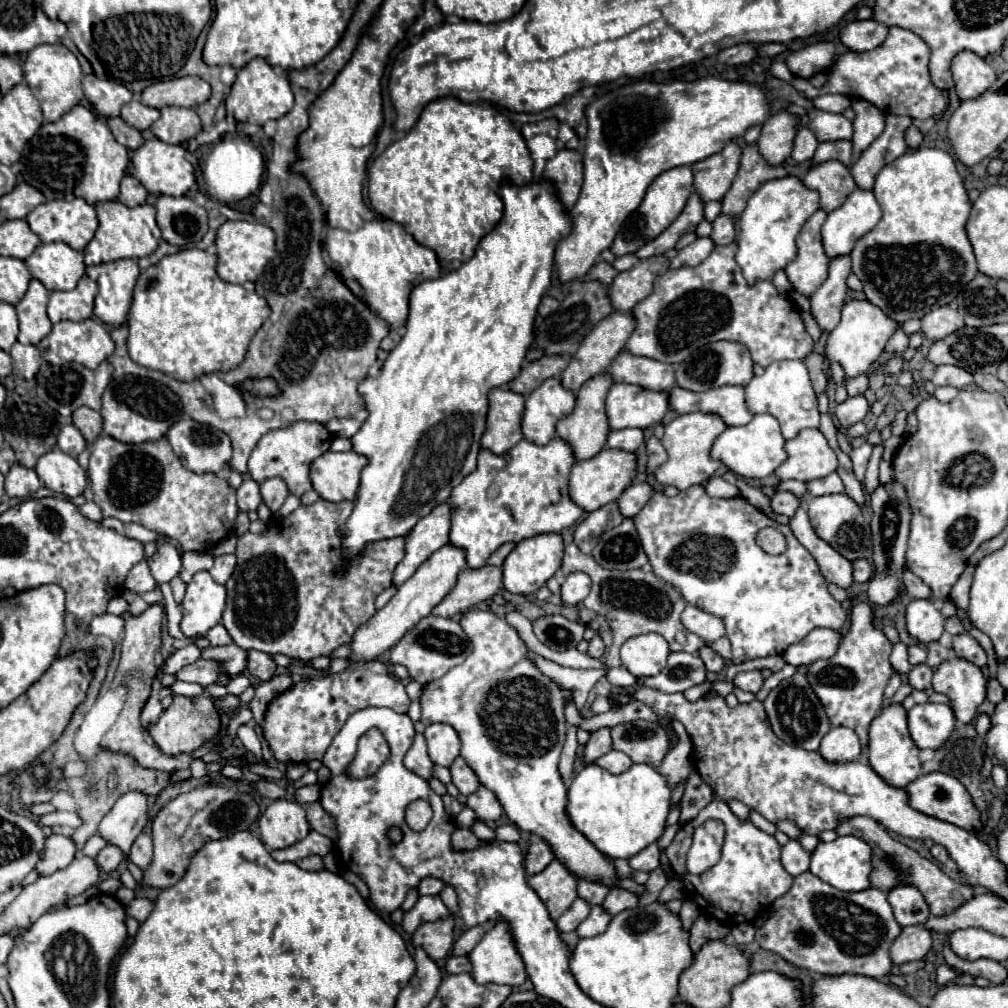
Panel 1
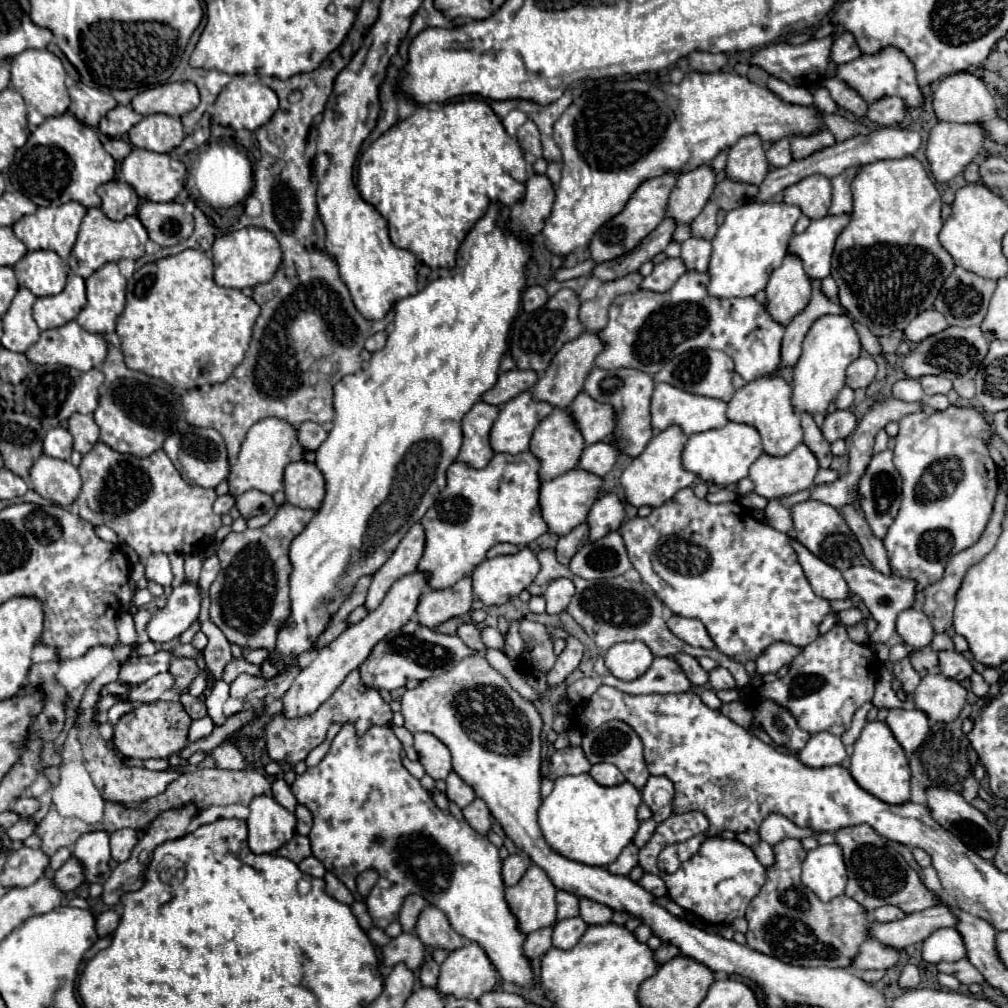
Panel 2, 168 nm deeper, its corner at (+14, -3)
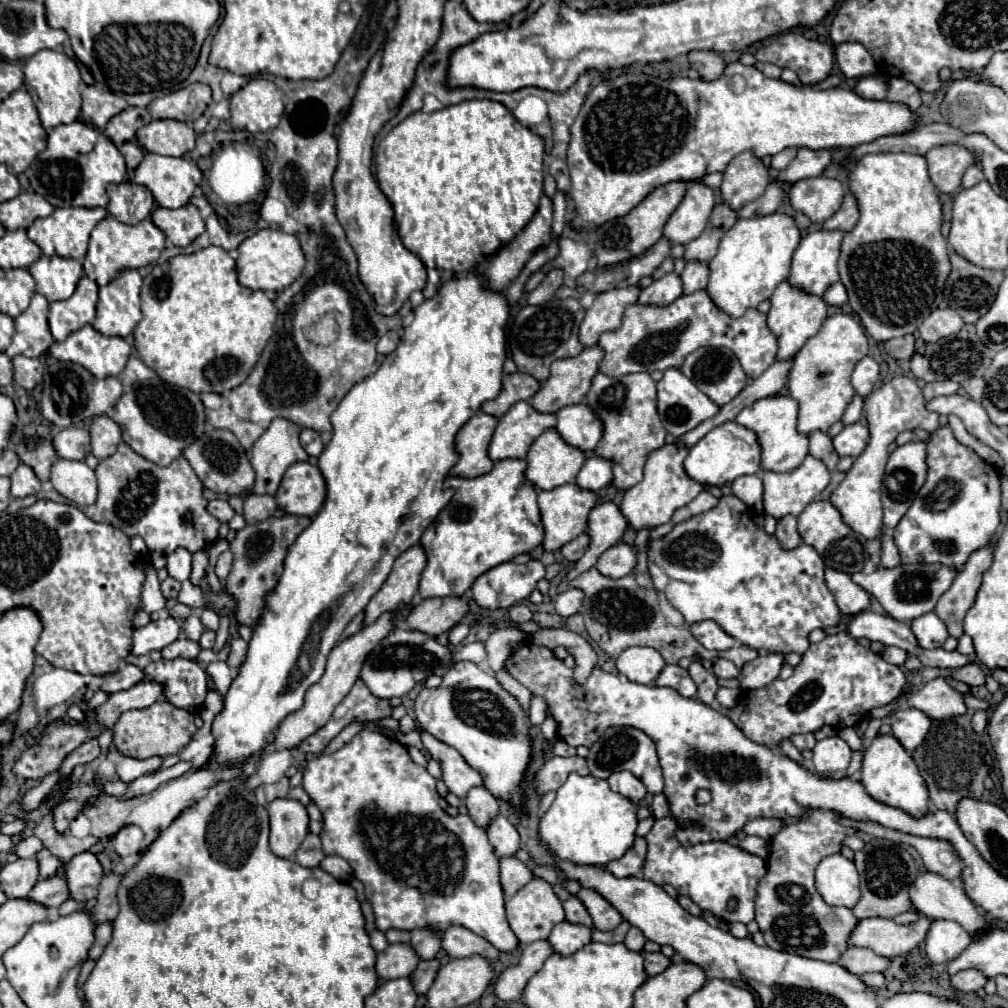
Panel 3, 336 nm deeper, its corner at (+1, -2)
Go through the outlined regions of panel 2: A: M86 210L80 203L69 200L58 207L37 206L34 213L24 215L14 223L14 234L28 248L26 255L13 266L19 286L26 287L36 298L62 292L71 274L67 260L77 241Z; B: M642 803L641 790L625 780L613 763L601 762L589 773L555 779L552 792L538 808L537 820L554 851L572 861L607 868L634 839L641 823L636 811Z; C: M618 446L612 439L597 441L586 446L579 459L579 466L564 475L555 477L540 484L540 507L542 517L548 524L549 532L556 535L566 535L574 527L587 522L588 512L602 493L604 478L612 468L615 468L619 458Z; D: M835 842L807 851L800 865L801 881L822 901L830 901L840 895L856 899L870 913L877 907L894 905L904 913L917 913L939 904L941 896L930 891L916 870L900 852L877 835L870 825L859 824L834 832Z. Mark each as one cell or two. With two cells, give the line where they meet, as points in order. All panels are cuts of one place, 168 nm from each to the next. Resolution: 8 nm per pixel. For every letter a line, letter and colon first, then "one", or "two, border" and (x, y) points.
A: two, border (28, 251), (39, 248), (54, 250), (66, 260)
B: two, border (589, 773), (597, 782), (605, 786), (617, 784), (624, 779)
C: two, border (578, 467), (591, 473), (603, 478)
D: two, border (834, 842), (841, 848), (843, 854), (846, 868), (845, 893)

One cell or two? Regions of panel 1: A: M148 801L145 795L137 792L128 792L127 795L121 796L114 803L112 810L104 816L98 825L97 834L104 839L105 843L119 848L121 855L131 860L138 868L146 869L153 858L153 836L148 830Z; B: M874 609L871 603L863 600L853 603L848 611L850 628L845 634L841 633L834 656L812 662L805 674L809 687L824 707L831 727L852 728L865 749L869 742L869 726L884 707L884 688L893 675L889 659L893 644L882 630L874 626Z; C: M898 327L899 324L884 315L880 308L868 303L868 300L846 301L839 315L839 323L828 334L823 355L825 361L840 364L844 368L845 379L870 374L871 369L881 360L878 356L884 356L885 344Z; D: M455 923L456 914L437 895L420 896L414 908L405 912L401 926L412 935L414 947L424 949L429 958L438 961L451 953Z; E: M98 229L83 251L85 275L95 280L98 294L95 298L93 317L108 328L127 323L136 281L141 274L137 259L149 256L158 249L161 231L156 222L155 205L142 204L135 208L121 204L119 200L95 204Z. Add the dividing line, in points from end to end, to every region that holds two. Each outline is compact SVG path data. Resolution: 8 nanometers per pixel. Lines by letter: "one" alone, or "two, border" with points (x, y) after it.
A: two, border (147, 829), (143, 830), (132, 841), (127, 857)
B: one
C: one
D: two, border (452, 912), (446, 918), (422, 923), (411, 934)
E: two, border (136, 259), (124, 257), (87, 267)

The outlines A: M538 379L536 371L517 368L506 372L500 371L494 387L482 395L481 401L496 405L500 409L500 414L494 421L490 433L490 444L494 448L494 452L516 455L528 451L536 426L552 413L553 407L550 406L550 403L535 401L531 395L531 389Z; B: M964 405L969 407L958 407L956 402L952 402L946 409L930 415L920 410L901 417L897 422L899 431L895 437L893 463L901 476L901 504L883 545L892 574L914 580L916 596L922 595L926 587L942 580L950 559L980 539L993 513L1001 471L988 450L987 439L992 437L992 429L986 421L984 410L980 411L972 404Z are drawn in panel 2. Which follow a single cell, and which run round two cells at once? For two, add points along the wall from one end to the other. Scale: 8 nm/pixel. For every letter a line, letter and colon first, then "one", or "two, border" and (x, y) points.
A: two, border (530, 390), (524, 390), (516, 396), (509, 398), (499, 407)
B: one

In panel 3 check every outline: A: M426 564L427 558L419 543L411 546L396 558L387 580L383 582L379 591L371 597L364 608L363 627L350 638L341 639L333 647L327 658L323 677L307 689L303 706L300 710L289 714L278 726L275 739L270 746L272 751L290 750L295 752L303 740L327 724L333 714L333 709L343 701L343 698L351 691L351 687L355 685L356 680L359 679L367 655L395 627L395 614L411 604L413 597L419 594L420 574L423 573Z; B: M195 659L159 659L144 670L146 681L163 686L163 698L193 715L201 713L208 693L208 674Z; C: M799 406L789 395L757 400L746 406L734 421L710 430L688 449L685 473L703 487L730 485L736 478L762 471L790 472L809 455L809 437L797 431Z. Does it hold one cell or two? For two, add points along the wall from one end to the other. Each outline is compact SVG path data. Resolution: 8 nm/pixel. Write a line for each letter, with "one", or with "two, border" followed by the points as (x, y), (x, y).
A: two, border (395, 613), (393, 611), (385, 612), (363, 627)
B: one
C: two, border (733, 421), (744, 425), (754, 433), (760, 448), (759, 465), (762, 470)

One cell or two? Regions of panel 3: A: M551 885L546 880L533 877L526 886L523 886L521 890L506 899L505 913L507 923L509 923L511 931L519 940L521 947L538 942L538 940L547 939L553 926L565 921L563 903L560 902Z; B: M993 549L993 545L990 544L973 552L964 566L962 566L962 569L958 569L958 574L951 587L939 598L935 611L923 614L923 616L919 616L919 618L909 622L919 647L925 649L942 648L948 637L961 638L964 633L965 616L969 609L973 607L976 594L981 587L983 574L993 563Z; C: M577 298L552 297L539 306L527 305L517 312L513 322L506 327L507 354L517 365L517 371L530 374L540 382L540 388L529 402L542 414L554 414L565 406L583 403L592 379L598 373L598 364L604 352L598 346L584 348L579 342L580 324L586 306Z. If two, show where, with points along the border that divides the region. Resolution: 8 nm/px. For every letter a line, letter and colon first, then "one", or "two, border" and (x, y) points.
A: one
B: two, border (935, 611), (934, 613), (944, 624), (949, 636)
C: two, border (584, 348), (577, 355), (556, 359), (549, 366), (548, 376), (542, 385)

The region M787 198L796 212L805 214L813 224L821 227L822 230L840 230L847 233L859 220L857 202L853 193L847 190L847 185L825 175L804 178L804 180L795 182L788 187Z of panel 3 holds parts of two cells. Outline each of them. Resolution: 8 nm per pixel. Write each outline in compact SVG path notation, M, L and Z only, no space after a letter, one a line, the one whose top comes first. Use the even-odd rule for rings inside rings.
M822 175L804 178L788 187L787 198L796 212L801 212L818 227L831 218L843 203L847 185Z
M847 190L839 210L831 218L827 219L826 222L823 222L821 228L822 230L840 230L847 233L857 224L859 216L859 208L853 193Z

